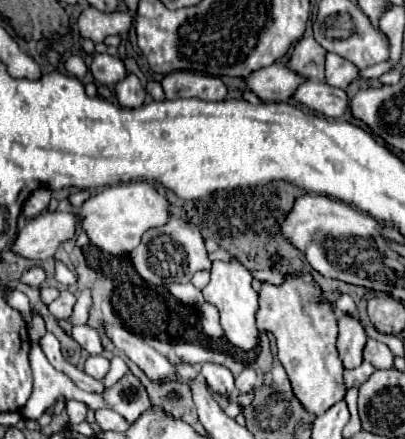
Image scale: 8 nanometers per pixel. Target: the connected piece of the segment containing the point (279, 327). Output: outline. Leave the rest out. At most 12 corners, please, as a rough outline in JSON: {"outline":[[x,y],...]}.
{"outline":[[311,275],[263,285],[255,325],[275,335],[313,413],[343,401],[337,319]]}

